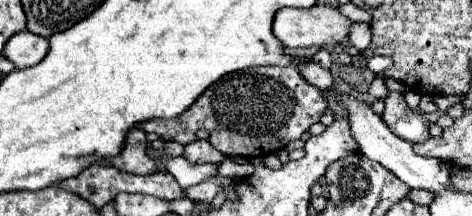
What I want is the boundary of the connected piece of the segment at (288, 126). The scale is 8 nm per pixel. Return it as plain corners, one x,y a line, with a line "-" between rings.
292,61
286,67
252,67
252,69
242,69
236,73
228,73
222,79
218,79
214,85
210,85
184,113
180,113
174,119
150,119
144,121
136,127
142,127
146,133
158,133
164,139
170,141
178,141
182,145
192,143
196,139
196,133
200,129
206,129
212,135
212,143
214,149
218,149
222,155
228,157
246,157
246,159
254,159
254,157
266,157
270,153
276,153
278,149
286,147
286,143
300,139
302,133
312,125
320,121
320,115
326,111
328,101
324,97
324,93
316,87
312,87
312,83
308,83
304,79
304,75
300,73
300,63

